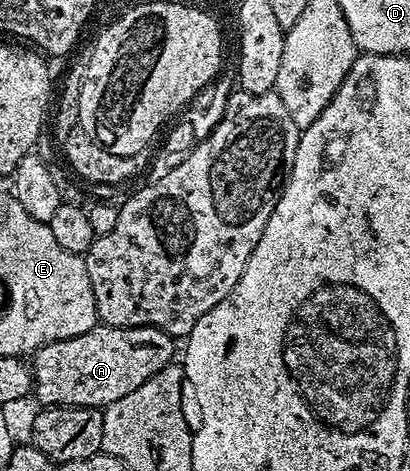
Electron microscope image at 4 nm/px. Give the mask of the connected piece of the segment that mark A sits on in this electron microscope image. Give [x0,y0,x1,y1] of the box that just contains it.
[32,326,175,409]

